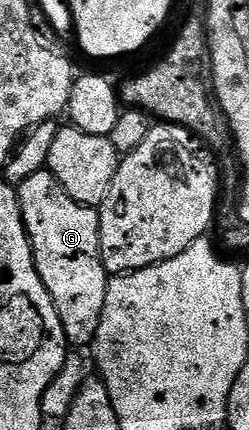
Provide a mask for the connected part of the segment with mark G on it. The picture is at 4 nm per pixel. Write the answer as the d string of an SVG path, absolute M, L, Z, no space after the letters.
M46 169L33 173L33 177L18 184L17 190L23 224L35 255L35 268L51 294L67 342L75 349L90 348L105 309L109 278L101 261L98 210L73 201L61 189L61 181Z

